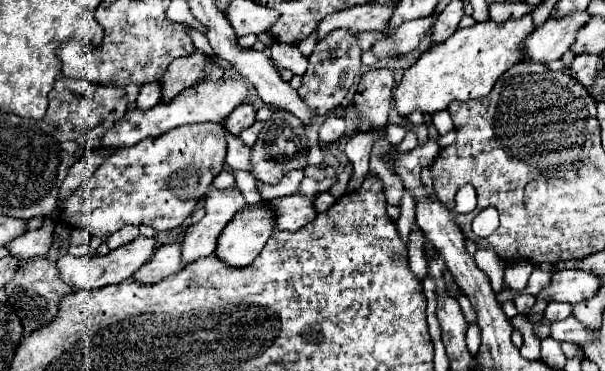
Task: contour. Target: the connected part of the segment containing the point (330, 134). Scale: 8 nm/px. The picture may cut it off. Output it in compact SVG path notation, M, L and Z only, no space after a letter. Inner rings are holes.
M329 117L319 129L319 139L323 139L325 143L335 143L343 135L345 135L345 121L337 117Z

